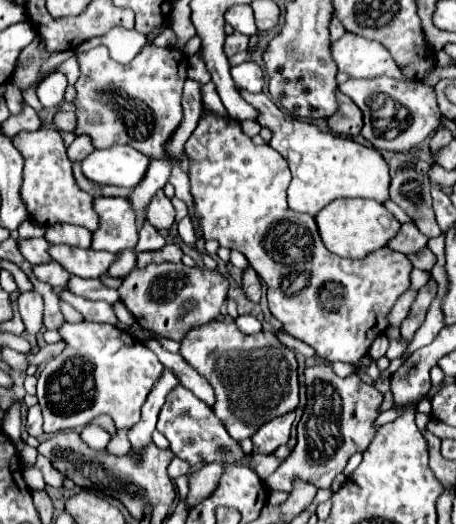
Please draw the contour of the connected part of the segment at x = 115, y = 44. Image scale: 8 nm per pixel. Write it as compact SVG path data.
M122 26L118 28L112 28L108 34L100 36L100 38L92 38L88 40L86 44L82 44L78 48L78 52L86 52L94 46L100 46L104 44L108 50L110 50L110 56L120 62L120 64L128 64L132 62L146 46L150 46L150 40L146 36L142 36L140 32L136 30L126 30Z

